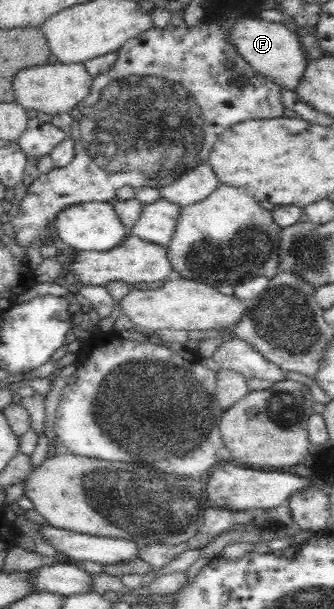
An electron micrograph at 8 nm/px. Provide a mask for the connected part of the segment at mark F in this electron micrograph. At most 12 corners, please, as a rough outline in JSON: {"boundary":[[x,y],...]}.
{"boundary":[[242,16],[227,40],[258,74],[295,91],[299,33]]}

